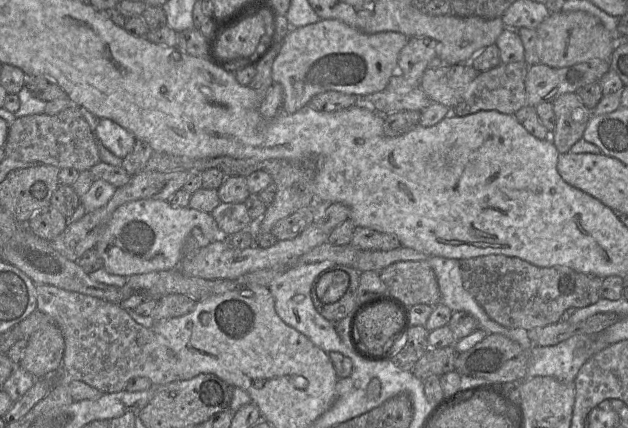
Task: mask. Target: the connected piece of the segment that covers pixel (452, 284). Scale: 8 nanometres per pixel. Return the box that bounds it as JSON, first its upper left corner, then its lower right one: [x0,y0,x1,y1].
[427,257,539,350]

